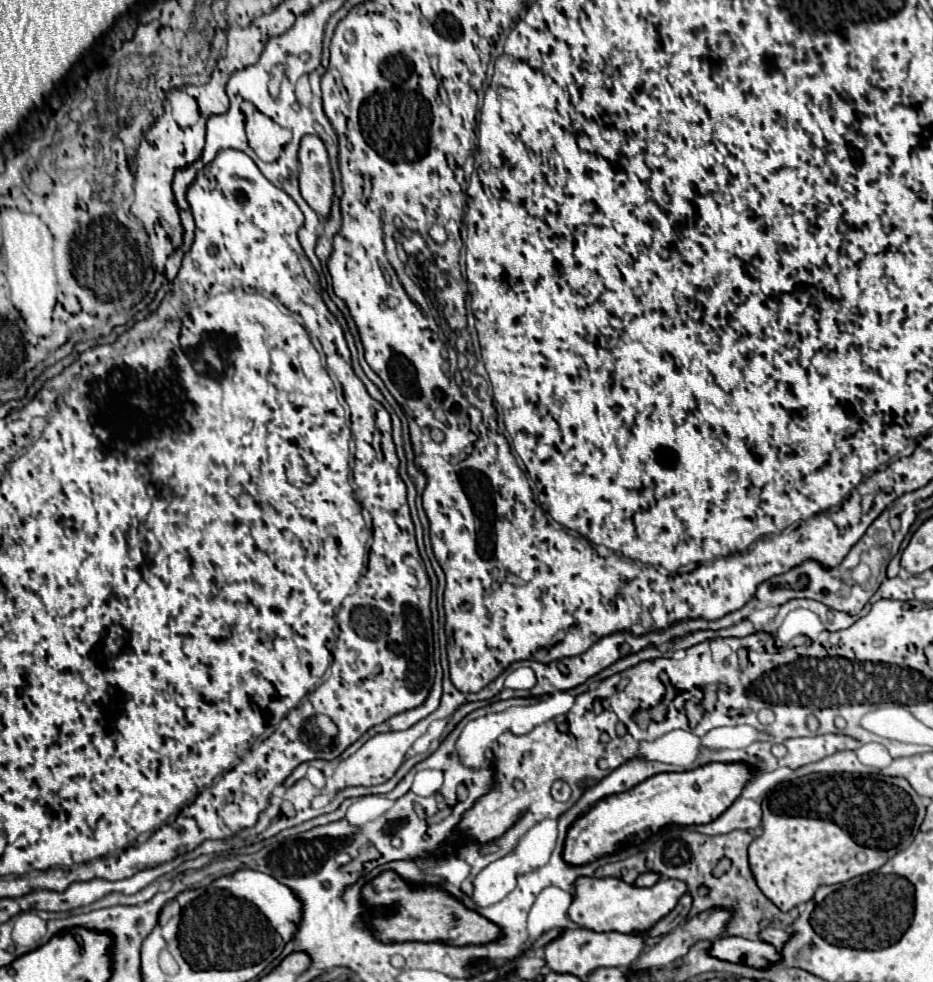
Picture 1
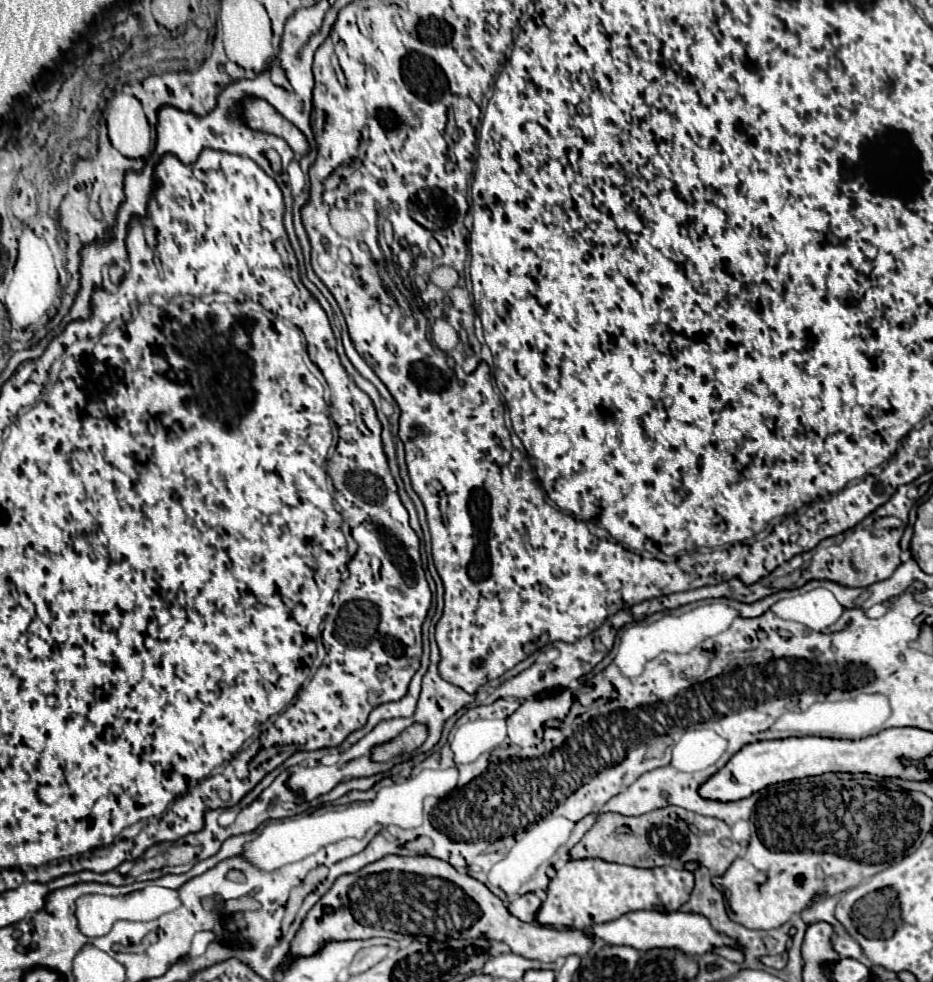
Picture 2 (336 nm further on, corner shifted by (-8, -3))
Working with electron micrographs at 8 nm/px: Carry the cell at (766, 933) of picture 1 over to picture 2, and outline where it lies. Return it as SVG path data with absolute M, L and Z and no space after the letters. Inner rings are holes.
M836 937L836 939L832 939L832 947L840 957L852 957L852 959L858 959L860 963L868 965L868 959L864 957L864 953L856 941L852 941L848 937Z

